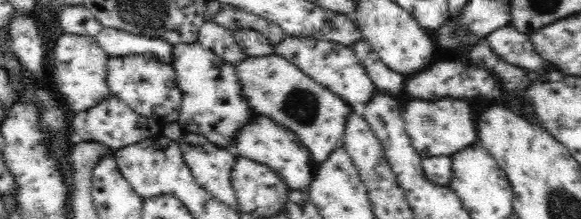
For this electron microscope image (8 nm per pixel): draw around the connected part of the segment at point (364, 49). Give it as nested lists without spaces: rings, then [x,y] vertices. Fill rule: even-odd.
[[[357,39],[351,46],[376,87],[399,98],[405,85],[405,77],[389,69],[367,40]]]

